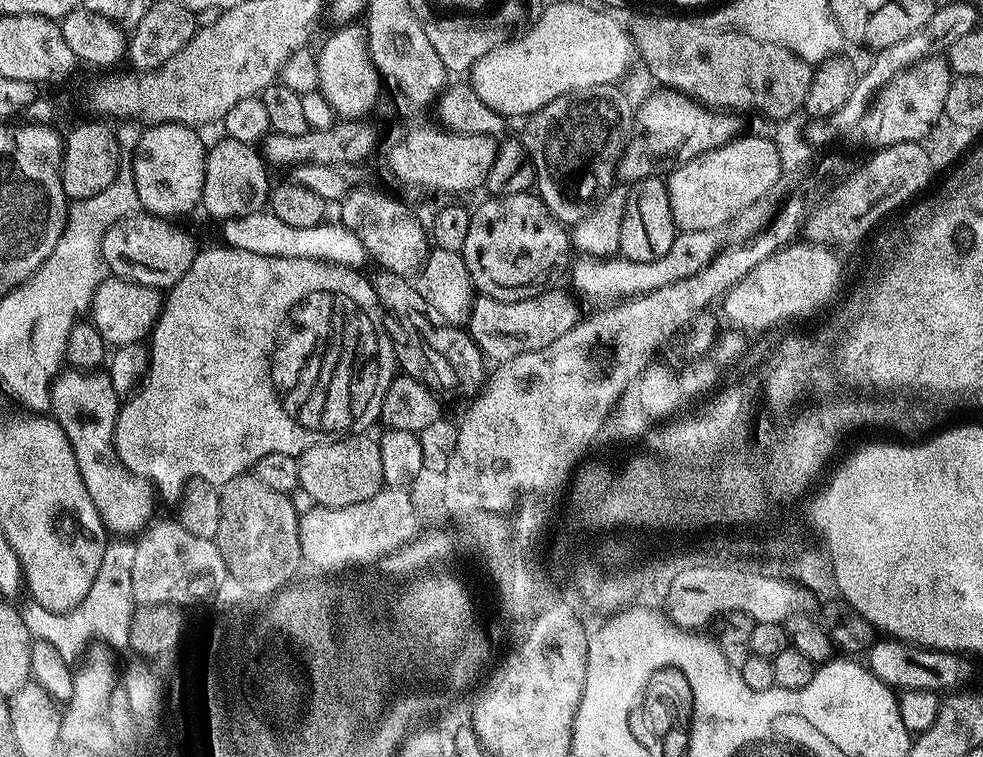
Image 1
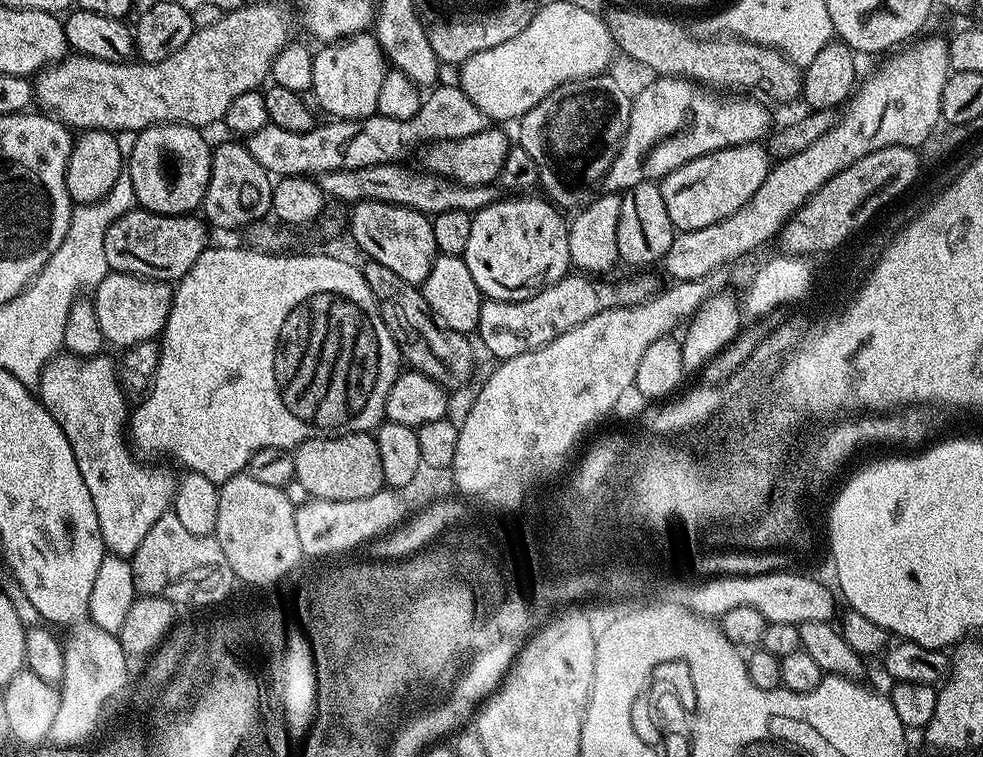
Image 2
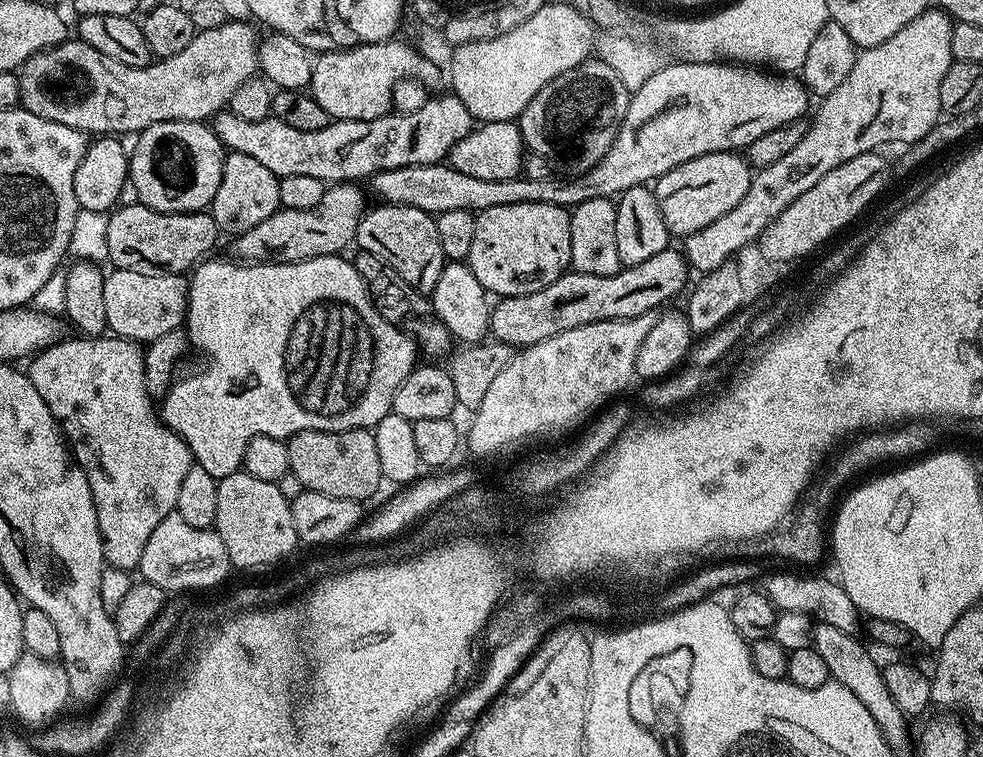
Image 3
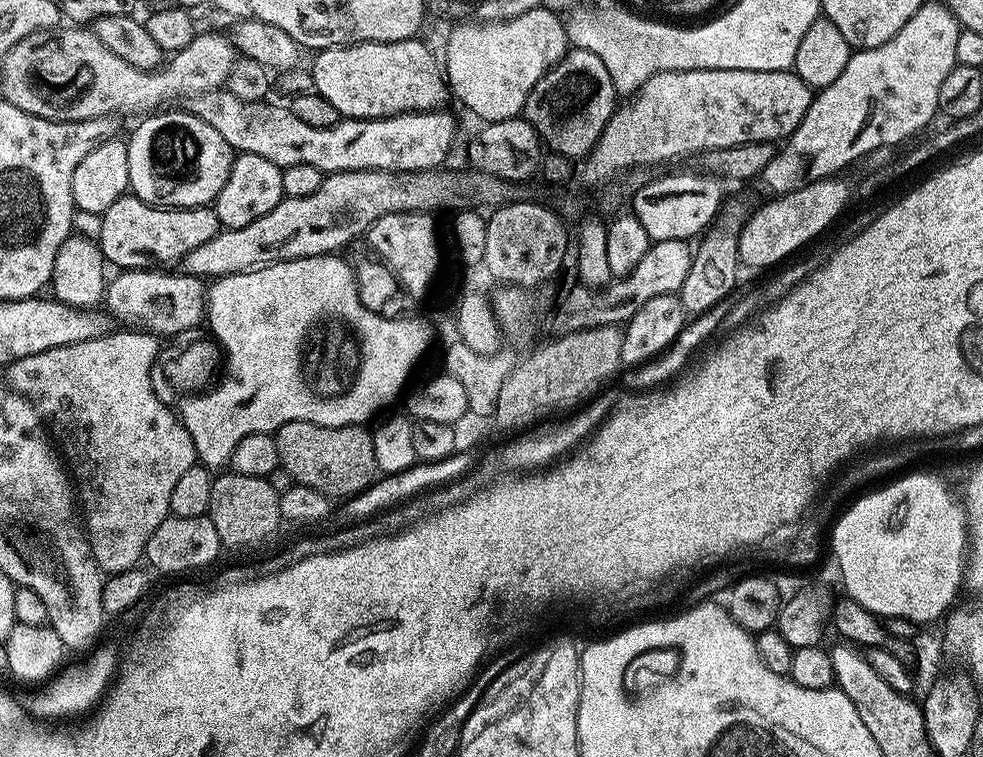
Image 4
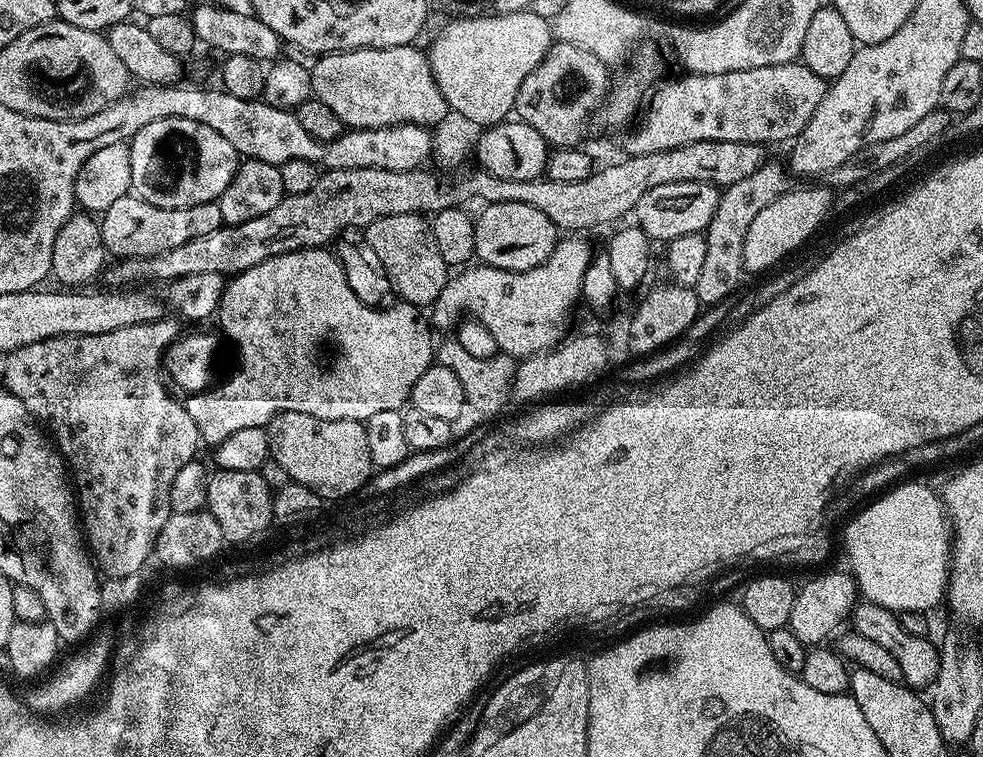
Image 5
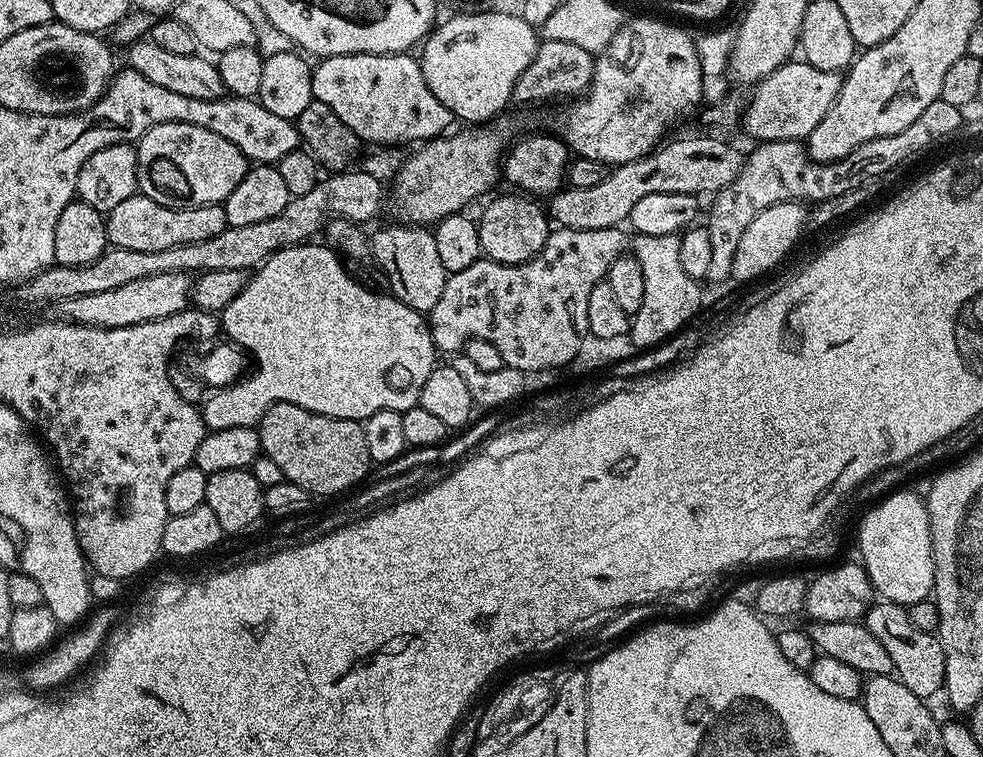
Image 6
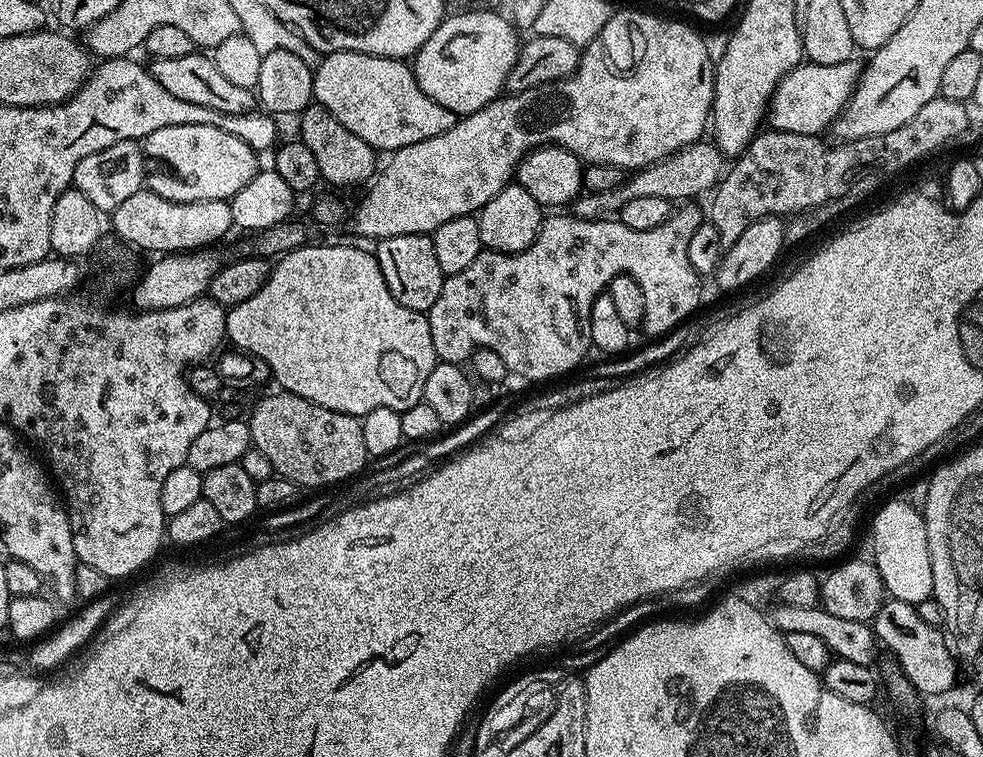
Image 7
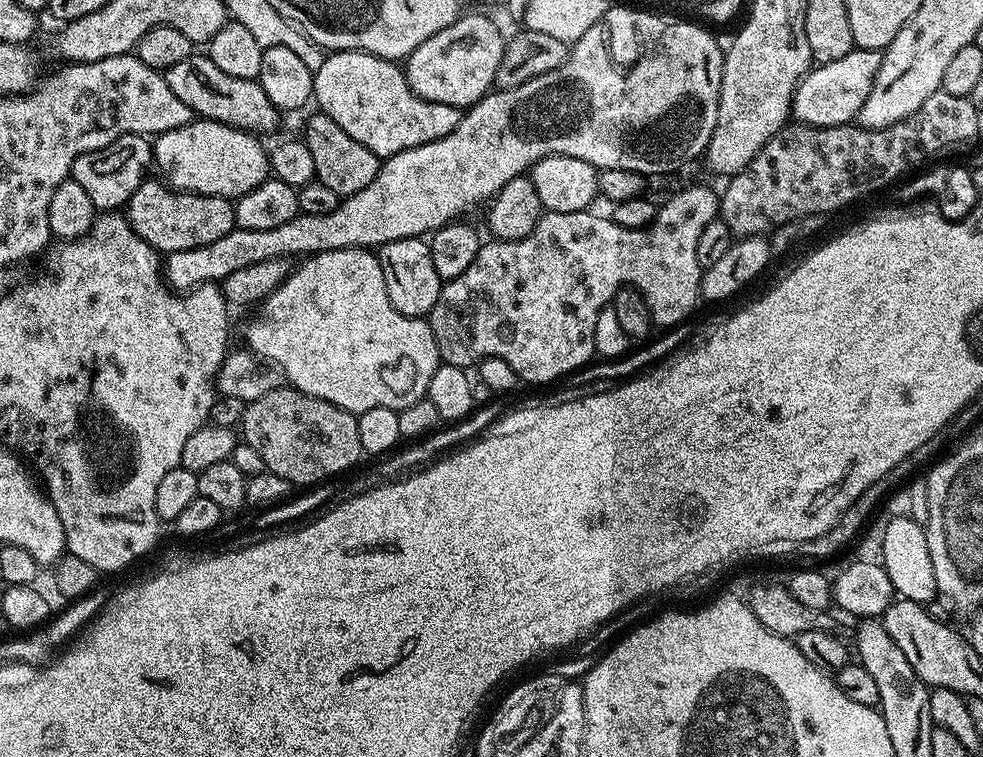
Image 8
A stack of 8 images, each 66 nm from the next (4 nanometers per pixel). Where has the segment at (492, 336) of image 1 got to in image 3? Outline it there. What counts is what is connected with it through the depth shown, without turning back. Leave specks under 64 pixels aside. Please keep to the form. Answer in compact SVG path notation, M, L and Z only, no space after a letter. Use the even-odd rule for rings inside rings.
M669 246L663 248L658 254L654 254L654 258L646 258L646 262L638 262L637 264L630 264L621 267L618 274L613 276L599 276L598 274L582 274L581 272L575 270L569 270L564 273L563 276L559 276L554 282L550 282L550 286L546 286L542 290L538 290L534 294L526 294L525 296L505 296L503 298L497 299L495 303L491 305L490 308L490 332L497 341L503 344L509 344L513 349L519 350L522 348L529 348L531 344L537 344L542 342L546 338L554 338L554 334L562 334L562 330L574 330L574 326L586 326L590 322L602 322L603 320L629 320L635 316L646 316L649 315L653 310L651 308L659 309L661 306L659 304L664 304L667 300L672 300L680 291L683 293L685 289L689 287L688 275L690 275L690 269L688 266L688 261L684 258L683 251L674 250L675 247Z

